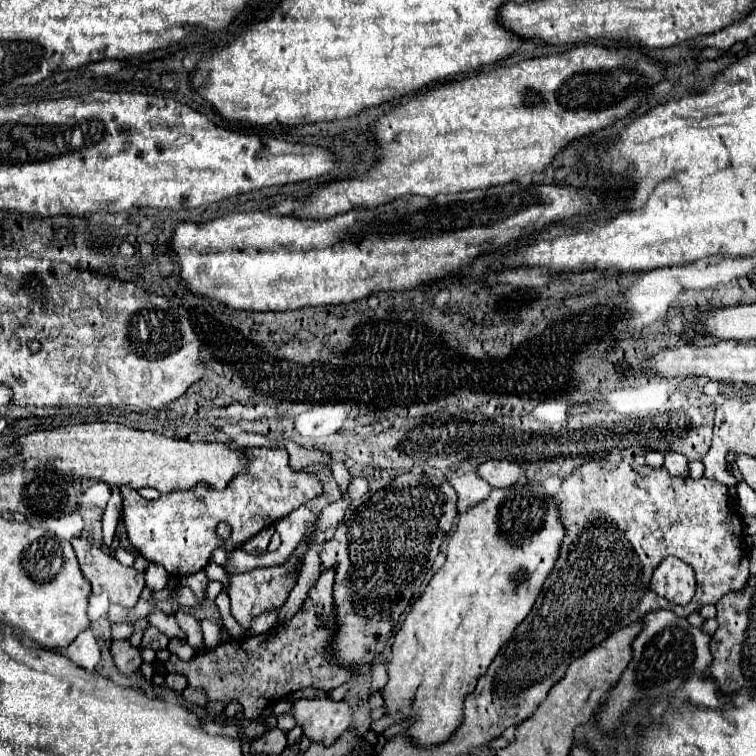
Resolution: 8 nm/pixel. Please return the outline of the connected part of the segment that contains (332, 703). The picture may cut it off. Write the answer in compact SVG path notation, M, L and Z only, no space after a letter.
M329 696L297 700L293 704L293 714L305 736L309 736L313 742L323 744L335 742L335 738L343 734L353 720L353 710L349 702L337 702Z

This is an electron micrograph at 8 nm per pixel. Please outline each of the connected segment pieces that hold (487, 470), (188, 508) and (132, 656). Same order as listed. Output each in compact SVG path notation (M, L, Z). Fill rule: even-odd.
M489 460L481 466L477 466L477 474L485 482L489 482L493 488L507 488L523 476L523 470L521 470L521 466L507 462L507 460Z
M251 448L249 454L253 454L249 468L243 474L239 474L237 478L233 478L231 484L227 484L227 488L221 492L209 490L207 486L197 486L197 488L183 490L183 492L161 494L157 500L145 500L139 496L137 490L133 490L129 486L121 486L123 518L125 518L125 526L127 526L127 536L129 536L129 542L133 544L133 548L145 560L149 560L153 564L161 564L169 574L187 576L187 574L203 570L215 548L241 546L243 542L247 542L249 538L259 534L263 528L275 524L277 520L285 518L297 506L301 506L307 500L321 494L321 482L315 476L311 476L303 470L301 472L291 470L285 448L275 448L275 450L273 448ZM219 522L227 522L231 526L231 536L227 540L219 538L215 532Z
M113 640L111 654L113 654L115 666L117 666L123 674L133 674L133 672L139 670L139 666L143 664L141 648L133 646L129 640Z

